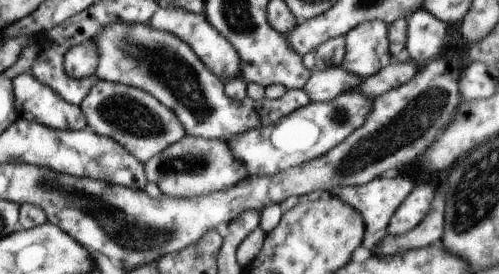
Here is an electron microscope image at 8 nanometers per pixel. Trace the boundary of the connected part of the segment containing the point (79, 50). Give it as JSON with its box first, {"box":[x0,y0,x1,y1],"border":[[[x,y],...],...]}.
{"box":[64,40,99,79],"border":[[[90,40],[71,47],[64,57],[64,68],[68,76],[79,79],[94,75],[99,63],[97,44]]]}

